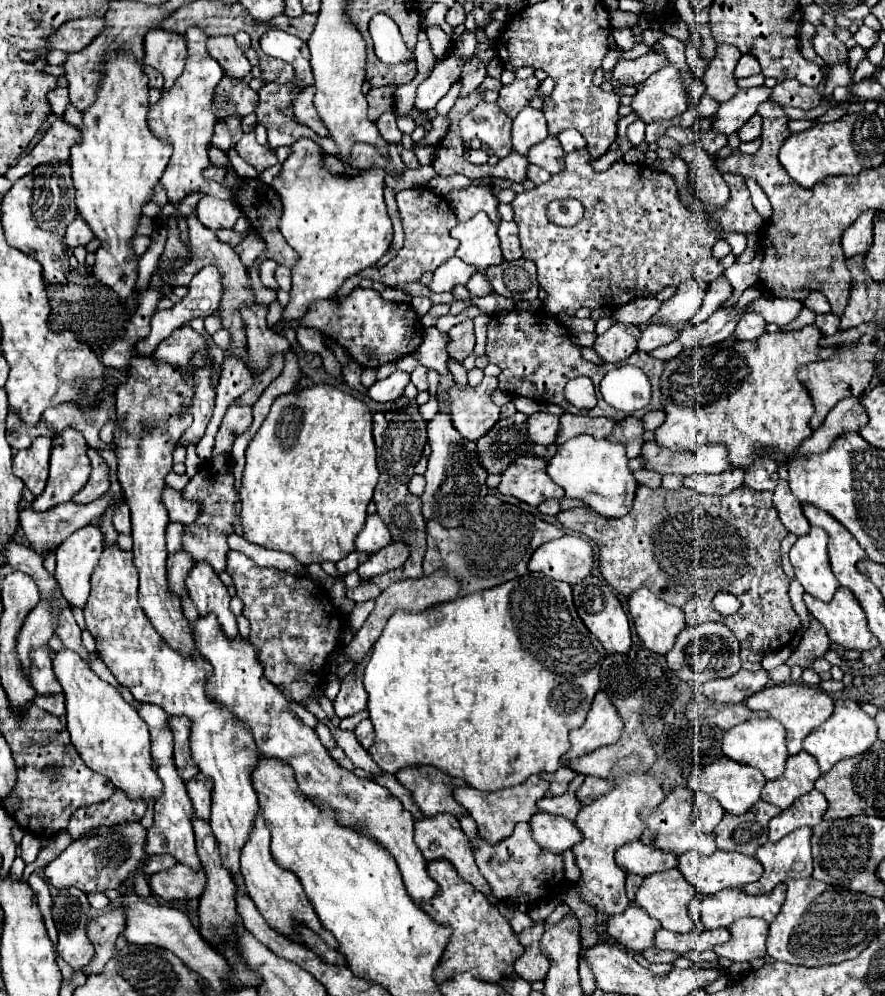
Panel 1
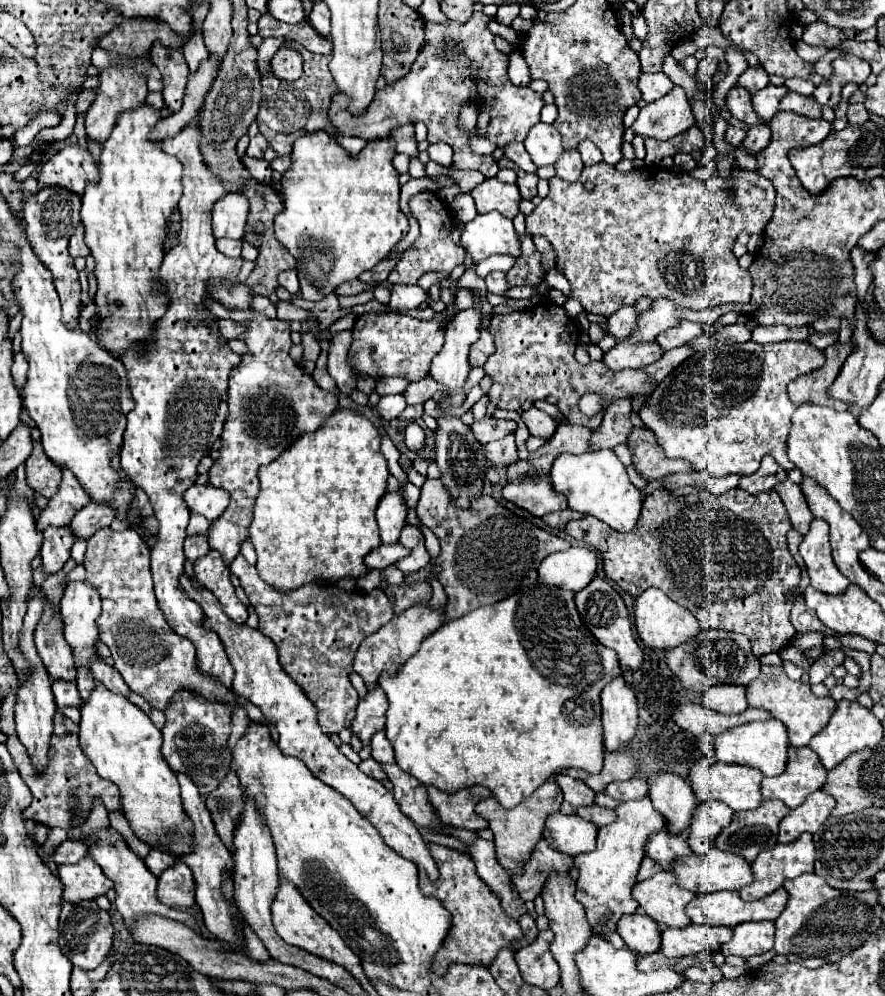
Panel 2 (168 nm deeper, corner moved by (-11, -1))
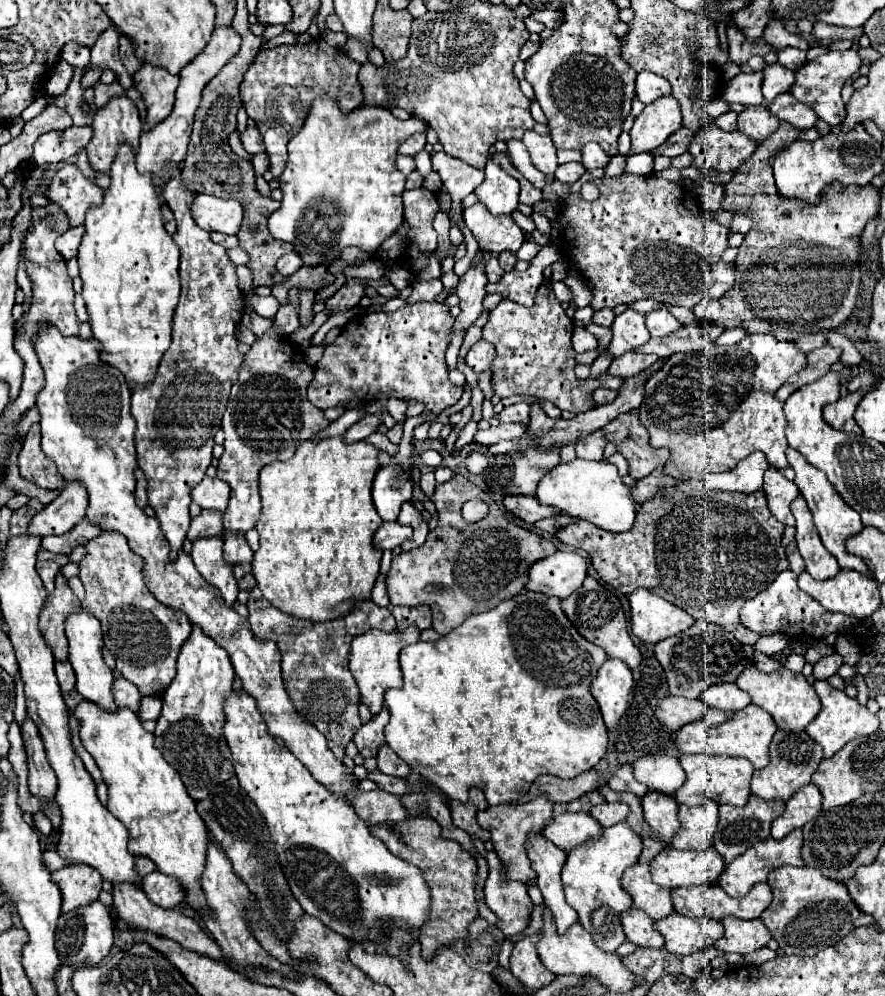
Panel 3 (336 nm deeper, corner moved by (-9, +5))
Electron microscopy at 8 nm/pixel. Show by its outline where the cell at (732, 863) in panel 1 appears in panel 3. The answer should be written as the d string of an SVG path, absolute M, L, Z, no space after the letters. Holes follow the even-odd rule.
M665 847L649 863L651 881L675 889L689 885L713 885L723 873L725 861L715 849L707 851L679 851Z

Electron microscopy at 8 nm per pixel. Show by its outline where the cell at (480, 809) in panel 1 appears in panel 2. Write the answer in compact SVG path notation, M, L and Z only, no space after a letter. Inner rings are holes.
M553 779L545 781L531 797L527 797L525 801L521 801L517 807L513 809L505 809L503 805L499 805L497 799L493 797L487 797L487 799L481 799L477 805L475 805L475 811L489 821L489 829L493 831L493 841L495 841L495 849L497 849L497 859L499 863L505 867L505 869L515 869L515 867L521 867L521 863L525 861L515 861L515 859L529 859L529 853L533 851L533 845L541 839L541 831L543 831L543 823L545 823L545 817L549 813L555 813L559 811L559 805L563 801L563 795L561 795L561 789L555 785Z

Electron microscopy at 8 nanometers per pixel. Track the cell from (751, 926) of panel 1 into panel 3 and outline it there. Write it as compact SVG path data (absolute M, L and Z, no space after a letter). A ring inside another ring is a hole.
M727 917L721 923L725 927L725 935L715 941L715 947L727 953L747 955L765 947L767 941L771 939L771 933L767 931L767 927L763 927L761 919L743 921L743 919Z

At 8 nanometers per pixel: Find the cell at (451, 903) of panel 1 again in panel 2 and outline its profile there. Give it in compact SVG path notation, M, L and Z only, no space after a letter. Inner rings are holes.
M429 843L429 851L439 867L439 881L437 883L421 881L421 889L425 895L437 897L439 901L443 901L443 907L453 917L449 935L433 961L433 973L443 977L451 963L469 963L469 965L489 967L501 949L513 949L513 943L523 937L519 923L505 915L497 897L477 877L475 865L467 853L459 853L435 843Z

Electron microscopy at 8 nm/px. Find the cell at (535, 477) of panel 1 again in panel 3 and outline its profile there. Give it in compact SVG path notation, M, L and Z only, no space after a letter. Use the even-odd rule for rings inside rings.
M511 495L511 497L503 499L503 505L505 505L505 509L507 509L513 517L517 517L517 519L521 519L523 523L529 523L529 525L533 525L533 523L539 521L539 519L547 519L547 517L559 515L559 509L539 505L535 497Z

